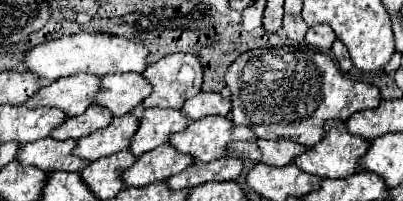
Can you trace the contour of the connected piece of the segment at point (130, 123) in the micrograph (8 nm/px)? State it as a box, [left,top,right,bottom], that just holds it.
[72,114,138,162]

